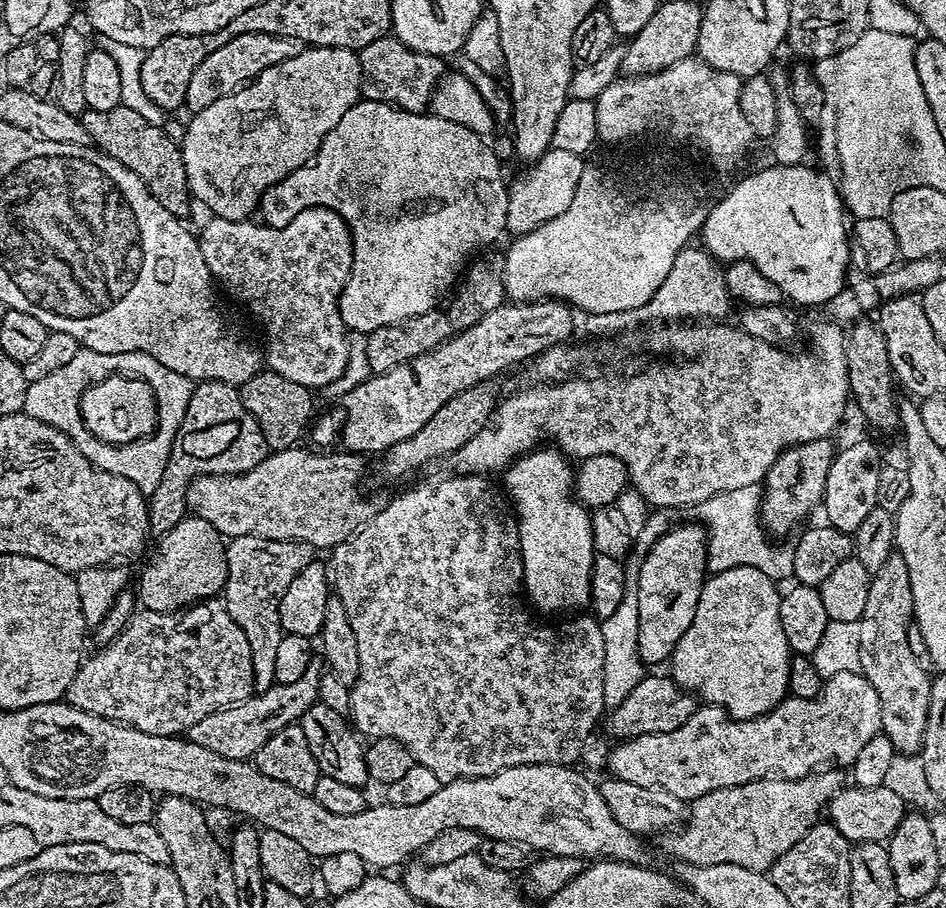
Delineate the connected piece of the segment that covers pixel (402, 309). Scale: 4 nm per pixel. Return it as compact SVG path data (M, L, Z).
M361 98L356 101L354 106L350 106L350 110L346 110L346 114L342 114L338 126L334 126L334 130L330 130L330 134L326 134L326 138L320 143L320 148L308 159L307 164L286 174L286 178L282 178L282 182L265 190L258 212L259 215L264 215L261 216L263 223L272 228L284 228L291 220L298 218L298 214L313 208L332 208L339 216L347 220L348 226L352 230L352 273L349 274L346 286L340 295L340 313L345 328L355 330L360 334L367 334L391 324L401 324L402 321L414 318L418 314L433 311L439 305L436 303L440 299L443 301L449 289L459 281L469 261L481 250L495 245L492 243L500 235L505 235L508 226L509 181L504 180L504 172L500 167L502 167L502 161L496 155L493 145L485 137L480 136L477 132L471 132L469 128L458 122L424 112L405 112L404 109L397 108L394 104L385 104L382 100Z

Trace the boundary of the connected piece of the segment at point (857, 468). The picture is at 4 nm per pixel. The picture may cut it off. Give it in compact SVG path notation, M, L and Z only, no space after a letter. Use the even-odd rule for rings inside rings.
M860 440L857 444L848 444L844 449L837 451L832 458L830 474L826 476L826 490L822 501L822 512L828 515L827 523L833 528L838 528L849 534L855 533L858 526L866 519L866 514L880 504L880 479L884 458L881 445L871 444L868 440Z

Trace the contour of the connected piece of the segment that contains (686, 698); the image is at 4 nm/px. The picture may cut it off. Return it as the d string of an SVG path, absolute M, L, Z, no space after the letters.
M646 674L638 682L638 686L630 690L630 694L619 697L613 704L616 705L613 708L611 705L610 715L607 717L609 730L616 738L631 738L678 730L696 713L698 700L689 689L680 687L671 675Z

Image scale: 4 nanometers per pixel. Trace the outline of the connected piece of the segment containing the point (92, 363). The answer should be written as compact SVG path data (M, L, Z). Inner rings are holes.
M82 350L62 370L54 370L54 374L46 374L46 378L38 378L29 383L24 399L23 411L65 432L80 453L95 468L110 474L118 474L122 478L130 478L130 482L138 485L141 492L151 494L154 486L158 486L158 478L166 470L168 455L172 449L174 438L178 434L178 426L188 409L192 397L194 382L189 376L178 374L166 366L162 366L145 352L127 352L126 354L98 354ZM108 372L132 372L132 376L144 376L152 380L152 388L156 388L156 396L160 396L160 432L152 432L152 436L140 436L140 440L132 442L113 442L95 436L88 429L86 414L81 410L82 394L90 380L100 379Z

